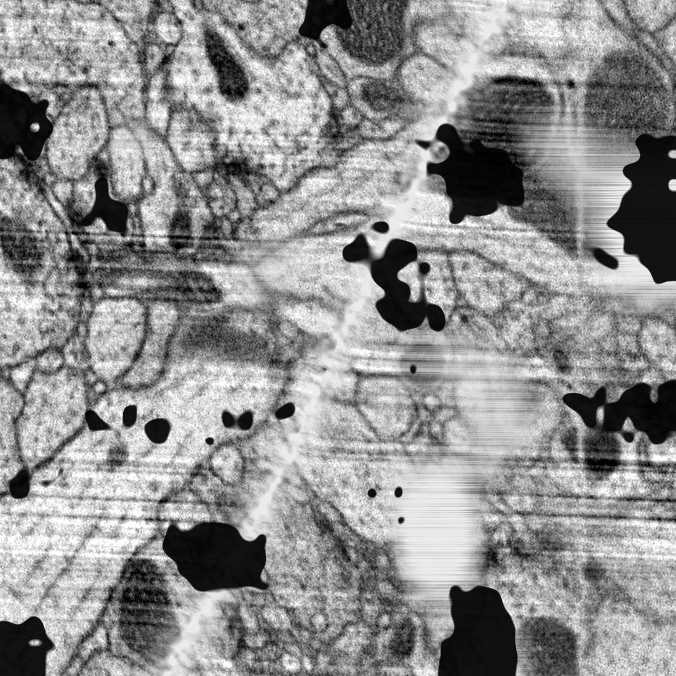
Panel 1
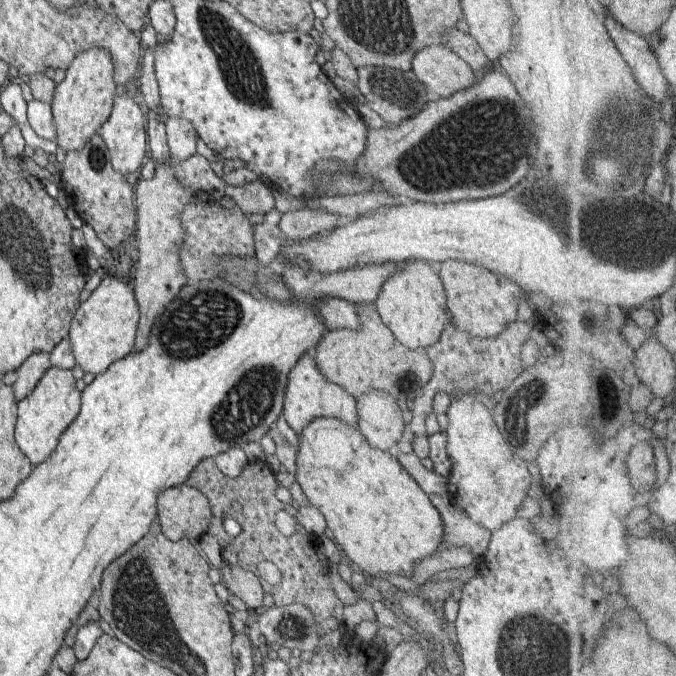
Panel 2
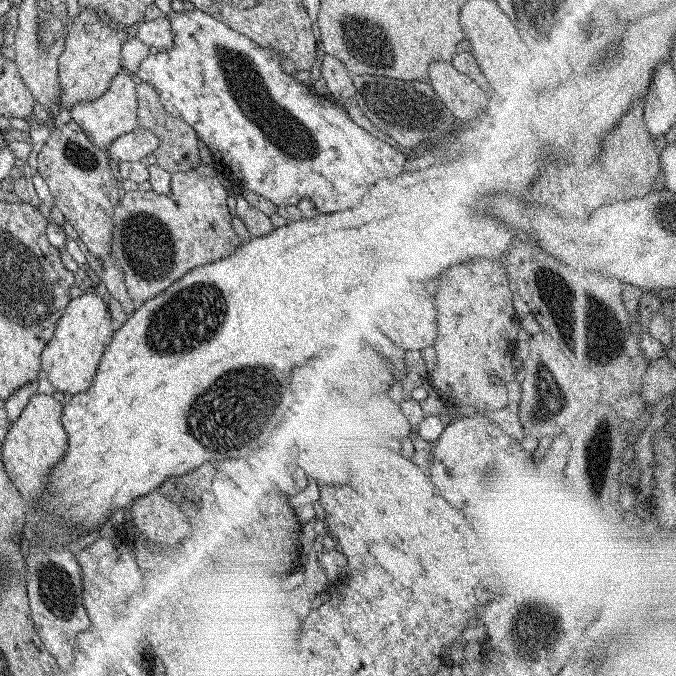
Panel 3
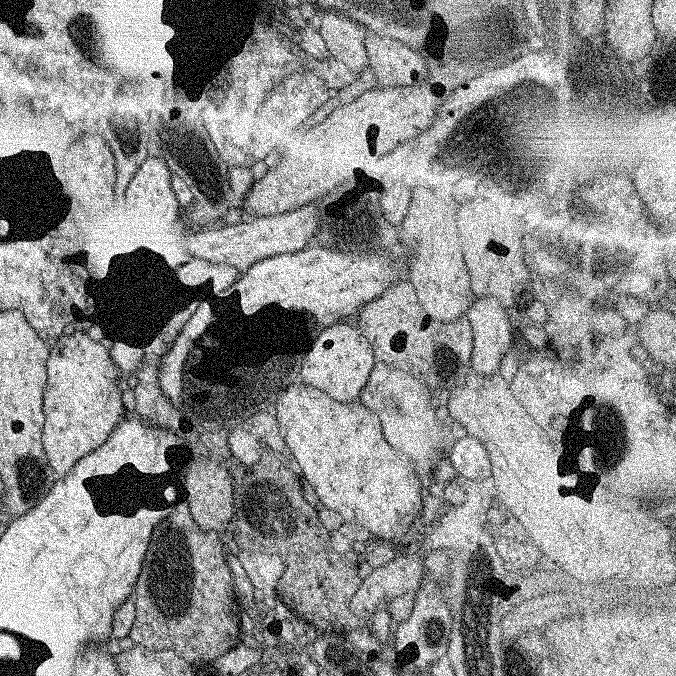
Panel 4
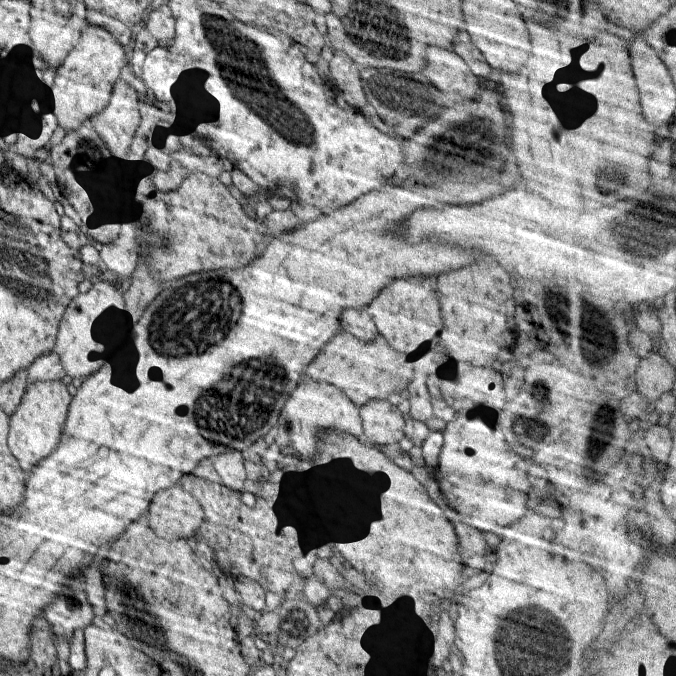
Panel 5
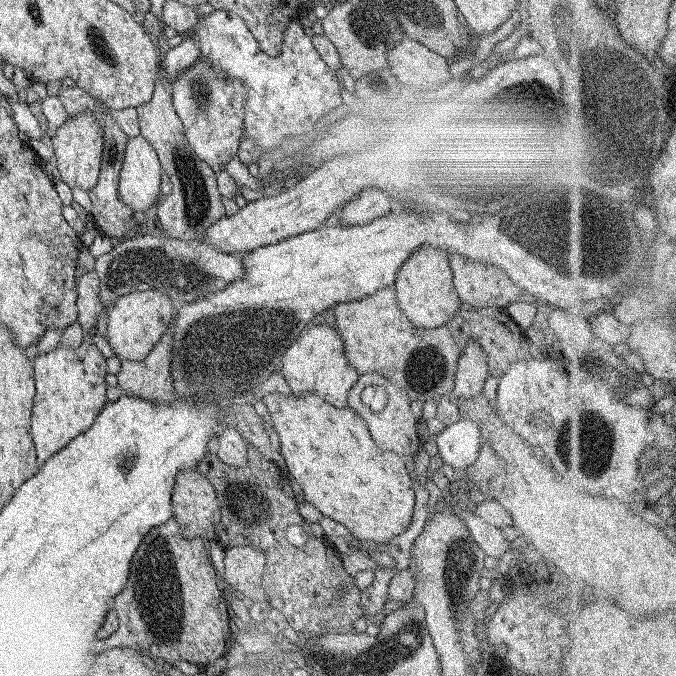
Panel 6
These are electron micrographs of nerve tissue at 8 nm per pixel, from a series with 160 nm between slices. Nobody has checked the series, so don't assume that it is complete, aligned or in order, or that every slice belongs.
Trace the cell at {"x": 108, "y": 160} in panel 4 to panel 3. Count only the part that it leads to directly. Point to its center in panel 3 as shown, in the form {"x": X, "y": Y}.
{"x": 92, "y": 56}

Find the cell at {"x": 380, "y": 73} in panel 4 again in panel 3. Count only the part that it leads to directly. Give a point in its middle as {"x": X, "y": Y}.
{"x": 462, "y": 96}

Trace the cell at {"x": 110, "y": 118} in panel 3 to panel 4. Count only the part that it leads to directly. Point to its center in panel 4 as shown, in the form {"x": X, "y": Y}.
{"x": 149, "y": 199}

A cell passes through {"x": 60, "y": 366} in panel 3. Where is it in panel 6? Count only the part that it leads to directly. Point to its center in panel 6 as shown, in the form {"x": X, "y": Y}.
{"x": 137, "y": 322}

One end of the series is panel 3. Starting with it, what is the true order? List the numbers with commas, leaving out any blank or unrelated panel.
3, 5, 2, 1, 6, 4

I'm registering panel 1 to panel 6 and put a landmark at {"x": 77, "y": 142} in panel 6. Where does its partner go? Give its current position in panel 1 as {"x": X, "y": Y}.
{"x": 71, "y": 152}

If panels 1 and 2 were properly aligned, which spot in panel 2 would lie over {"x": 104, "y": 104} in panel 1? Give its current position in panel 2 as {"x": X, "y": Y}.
{"x": 110, "y": 94}

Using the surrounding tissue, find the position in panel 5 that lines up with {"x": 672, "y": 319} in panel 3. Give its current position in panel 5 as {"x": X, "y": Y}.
{"x": 667, "y": 326}

